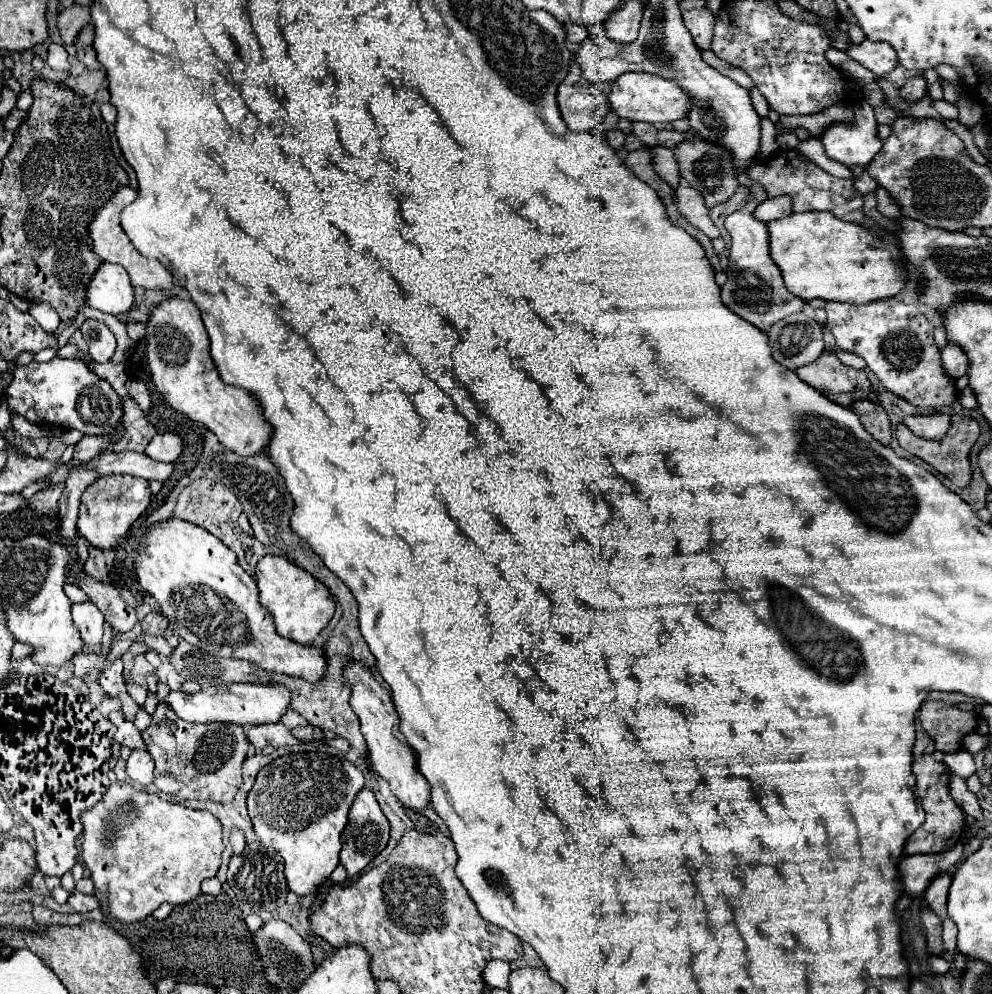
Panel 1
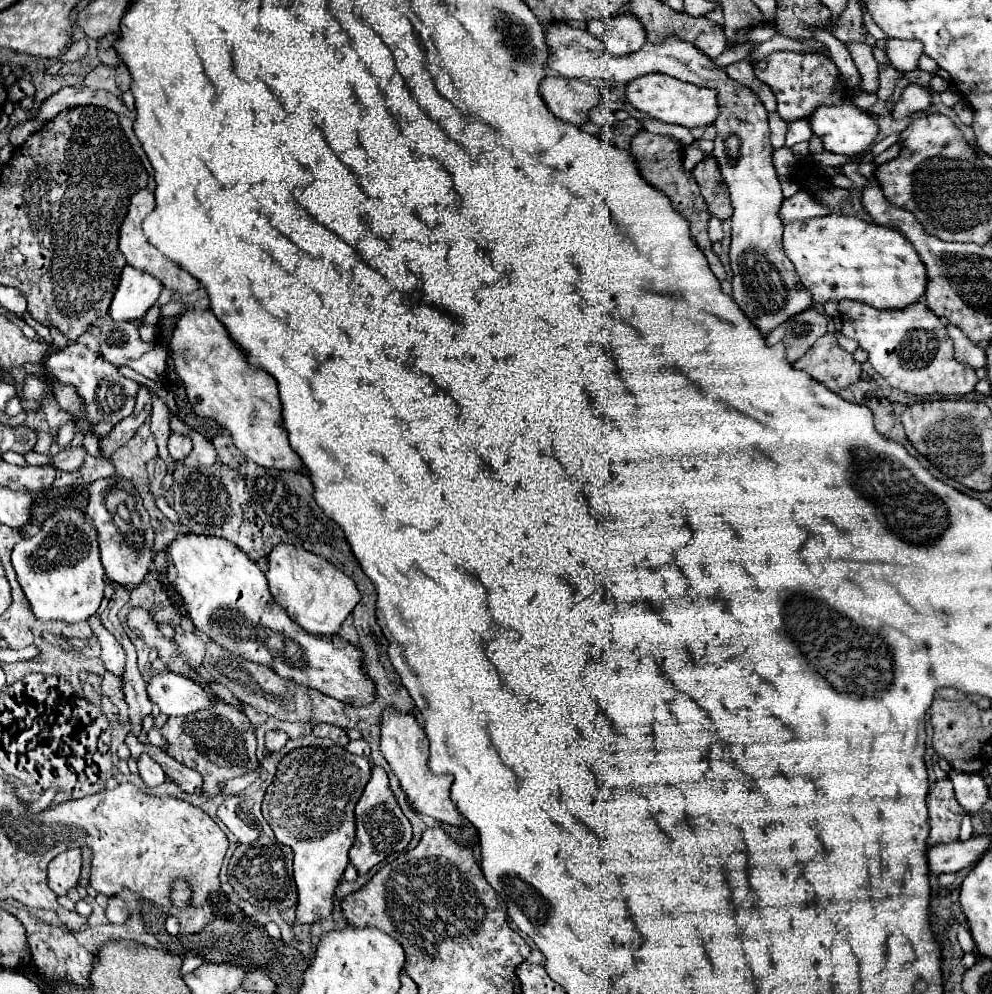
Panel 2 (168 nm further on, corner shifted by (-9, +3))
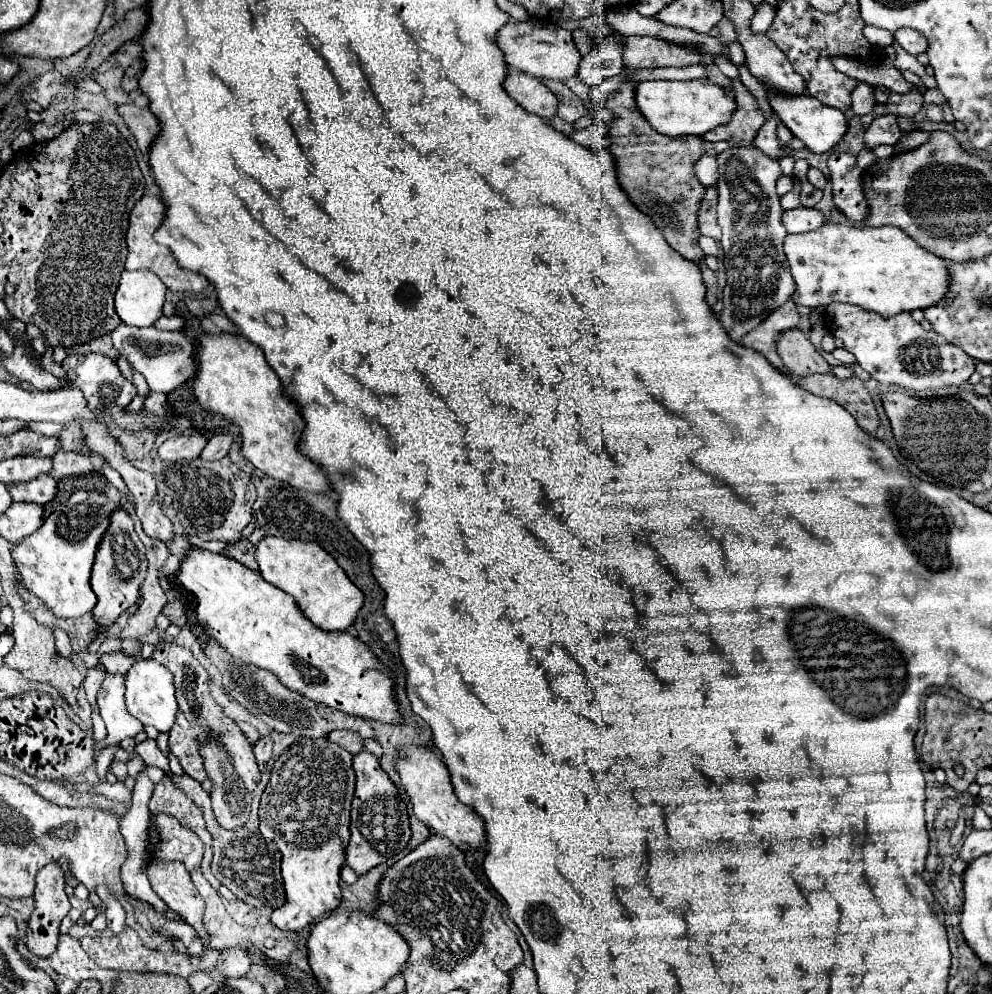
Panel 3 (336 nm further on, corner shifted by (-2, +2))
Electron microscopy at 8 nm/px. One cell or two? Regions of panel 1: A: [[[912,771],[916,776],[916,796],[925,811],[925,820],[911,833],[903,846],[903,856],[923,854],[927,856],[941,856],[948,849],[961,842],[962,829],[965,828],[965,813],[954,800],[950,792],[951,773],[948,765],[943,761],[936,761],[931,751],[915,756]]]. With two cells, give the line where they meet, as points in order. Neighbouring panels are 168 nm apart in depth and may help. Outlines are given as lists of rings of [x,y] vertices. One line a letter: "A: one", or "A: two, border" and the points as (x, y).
A: one

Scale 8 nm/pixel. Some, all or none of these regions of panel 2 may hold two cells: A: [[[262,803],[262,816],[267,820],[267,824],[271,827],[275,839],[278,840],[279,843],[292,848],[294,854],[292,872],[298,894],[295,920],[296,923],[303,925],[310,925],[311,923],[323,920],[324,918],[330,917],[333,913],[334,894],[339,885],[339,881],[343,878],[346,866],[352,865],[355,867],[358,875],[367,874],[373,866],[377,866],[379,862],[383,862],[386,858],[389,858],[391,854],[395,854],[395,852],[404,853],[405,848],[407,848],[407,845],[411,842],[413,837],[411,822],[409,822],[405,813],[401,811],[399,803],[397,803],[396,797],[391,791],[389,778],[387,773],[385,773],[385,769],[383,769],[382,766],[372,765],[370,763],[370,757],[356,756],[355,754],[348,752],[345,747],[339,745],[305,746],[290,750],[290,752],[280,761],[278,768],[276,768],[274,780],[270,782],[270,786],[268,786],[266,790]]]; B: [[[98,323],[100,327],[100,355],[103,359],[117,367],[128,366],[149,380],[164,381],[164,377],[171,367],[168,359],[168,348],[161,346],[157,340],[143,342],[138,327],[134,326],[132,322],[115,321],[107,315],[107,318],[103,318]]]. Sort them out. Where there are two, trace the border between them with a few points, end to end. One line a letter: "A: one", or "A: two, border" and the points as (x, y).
A: two, border (371, 764), (368, 782), (353, 808), (355, 836), (347, 853), (350, 864)
B: one

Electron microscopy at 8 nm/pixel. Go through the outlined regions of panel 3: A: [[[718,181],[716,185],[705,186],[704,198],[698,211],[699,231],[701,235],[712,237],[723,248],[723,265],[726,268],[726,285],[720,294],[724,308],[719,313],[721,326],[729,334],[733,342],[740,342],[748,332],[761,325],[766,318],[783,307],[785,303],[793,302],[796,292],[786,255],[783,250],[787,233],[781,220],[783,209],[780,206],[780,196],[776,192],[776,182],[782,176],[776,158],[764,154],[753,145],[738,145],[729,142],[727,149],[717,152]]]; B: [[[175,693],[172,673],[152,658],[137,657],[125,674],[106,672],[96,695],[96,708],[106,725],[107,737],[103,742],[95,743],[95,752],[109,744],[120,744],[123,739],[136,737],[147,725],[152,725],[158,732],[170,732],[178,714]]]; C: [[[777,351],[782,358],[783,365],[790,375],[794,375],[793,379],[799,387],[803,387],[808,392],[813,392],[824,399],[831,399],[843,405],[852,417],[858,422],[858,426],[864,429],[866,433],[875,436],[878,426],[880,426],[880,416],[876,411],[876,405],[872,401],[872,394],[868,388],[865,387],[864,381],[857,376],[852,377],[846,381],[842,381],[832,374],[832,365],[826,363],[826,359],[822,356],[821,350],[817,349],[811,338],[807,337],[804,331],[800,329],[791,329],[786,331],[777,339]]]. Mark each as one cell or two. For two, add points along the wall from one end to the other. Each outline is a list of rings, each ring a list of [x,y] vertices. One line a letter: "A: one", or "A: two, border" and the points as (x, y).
A: two, border (716, 184), (716, 222), (721, 232), (719, 242)
B: two, border (125, 674), (124, 705), (127, 711), (144, 725)
C: two, border (831, 374), (815, 373), (796, 379)

